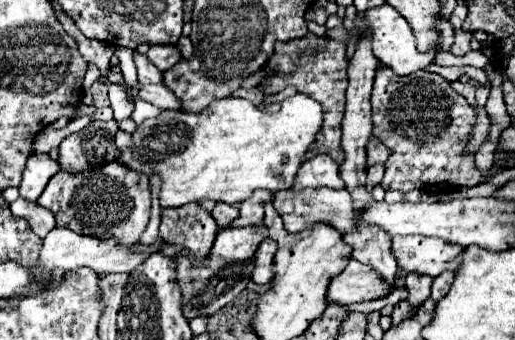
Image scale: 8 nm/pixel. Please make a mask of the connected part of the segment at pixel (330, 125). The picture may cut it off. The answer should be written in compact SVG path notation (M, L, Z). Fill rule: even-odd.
M308 33L306 37L296 39L296 41L278 43L274 55L264 65L264 69L270 73L270 77L264 83L260 83L266 97L272 93L278 93L280 89L284 89L288 85L294 85L298 89L298 93L308 93L324 109L324 125L320 129L320 135L316 135L316 141L312 143L310 151L306 153L306 159L312 159L316 153L326 153L336 163L344 161L344 153L342 153L342 145L340 145L340 135L342 135L340 125L342 125L344 103L346 103L344 91L348 87L346 65L348 65L348 59L346 59L346 47L344 45L332 43L328 37L318 39L312 33ZM332 59L336 59L336 61L332 61ZM274 69L276 69L276 75L274 75Z

